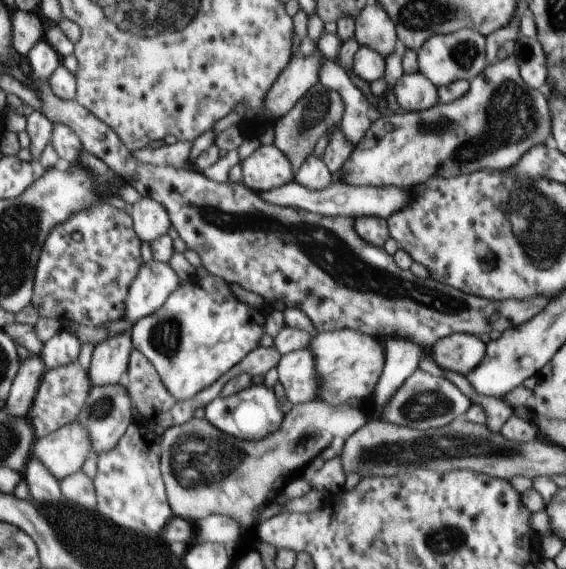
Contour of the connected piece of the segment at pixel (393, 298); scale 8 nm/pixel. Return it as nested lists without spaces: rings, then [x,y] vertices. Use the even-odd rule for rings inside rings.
[[[32,73],[25,76],[30,80],[29,88],[42,101],[41,111],[48,120],[52,124],[66,124],[80,138],[84,150],[102,160],[118,179],[143,197],[150,197],[162,204],[186,248],[199,254],[202,266],[210,274],[223,278],[230,285],[237,284],[244,290],[259,294],[265,302],[272,305],[281,300],[286,308],[298,307],[310,318],[318,333],[348,328],[360,330],[380,340],[406,338],[422,346],[427,353],[439,339],[452,333],[500,334],[512,326],[520,326],[520,322],[530,320],[536,312],[544,310],[548,302],[546,298],[530,298],[522,302],[512,299],[484,302],[484,298],[474,298],[474,295],[460,292],[433,277],[424,280],[416,277],[410,269],[402,270],[394,262],[393,255],[389,255],[383,246],[368,244],[360,238],[354,228],[354,218],[350,216],[330,217],[304,209],[281,207],[267,203],[260,198],[259,193],[250,190],[244,183],[218,183],[208,179],[201,171],[192,172],[184,168],[138,162],[118,135],[75,99],[56,98],[54,92],[50,92],[48,79],[36,78]]]

